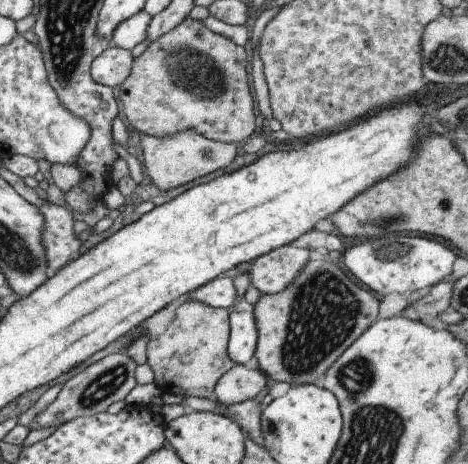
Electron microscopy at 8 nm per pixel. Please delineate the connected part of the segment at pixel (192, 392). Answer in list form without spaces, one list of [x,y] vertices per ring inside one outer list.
[[[186,301],[176,307],[172,321],[162,335],[150,336],[146,343],[146,361],[152,369],[155,385],[162,393],[197,397],[216,402],[214,386],[235,363],[227,354],[228,310]]]

